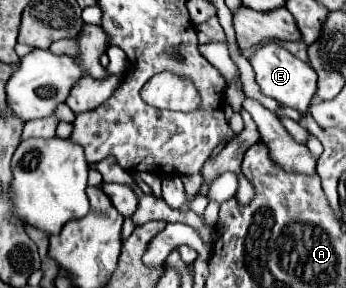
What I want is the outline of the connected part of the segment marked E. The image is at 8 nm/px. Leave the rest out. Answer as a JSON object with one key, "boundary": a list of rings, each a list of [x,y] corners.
{"boundary":[[[265,41],[249,57],[249,63],[255,71],[255,79],[257,79],[257,85],[259,85],[263,95],[273,97],[275,101],[279,101],[279,105],[293,107],[301,113],[307,113],[309,101],[317,91],[317,73],[309,67],[309,63],[297,59],[295,55],[291,55],[287,49],[283,49],[281,45],[273,43],[273,41]]]}

